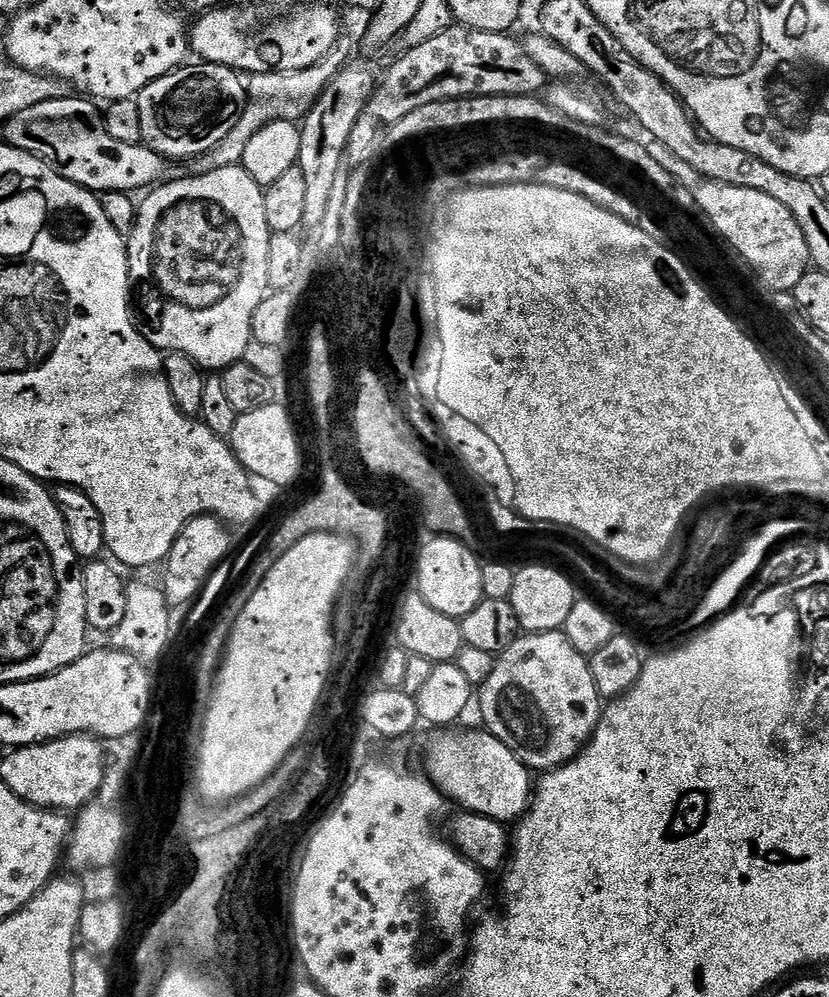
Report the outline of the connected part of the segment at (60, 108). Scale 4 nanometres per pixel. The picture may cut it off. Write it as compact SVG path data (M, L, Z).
M70 95L54 102L41 102L38 106L30 106L30 110L22 110L22 114L14 114L14 118L10 118L2 125L3 143L18 150L26 150L26 154L34 154L34 158L42 158L42 162L46 162L55 172L62 174L62 178L97 194L105 192L137 194L136 192L140 191L143 193L165 179L164 171L170 167L165 157L143 142L139 144L118 142L118 138L112 137L110 130L106 130L101 109L96 109L99 107L91 99L76 99L75 95Z

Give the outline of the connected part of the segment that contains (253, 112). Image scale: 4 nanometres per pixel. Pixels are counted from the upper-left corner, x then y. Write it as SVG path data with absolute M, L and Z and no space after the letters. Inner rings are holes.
M342 38L336 43L334 50L330 50L330 54L322 58L322 62L314 62L314 66L306 66L306 70L255 73L246 84L248 105L244 107L238 126L234 126L234 130L230 130L230 134L226 134L226 138L222 138L218 146L211 148L195 162L189 163L186 168L187 175L201 176L207 172L222 170L231 164L239 165L244 159L246 145L250 142L250 138L254 138L254 134L258 134L258 130L262 130L262 126L270 122L275 120L303 121L308 111L316 105L318 98L326 90L326 86L330 86L330 82L334 82L334 78L344 69L344 65L349 63L351 56L348 55L351 52L351 42L348 38Z

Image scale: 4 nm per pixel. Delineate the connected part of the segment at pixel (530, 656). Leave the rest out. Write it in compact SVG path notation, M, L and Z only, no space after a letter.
M563 631L530 632L517 636L506 651L496 656L496 665L490 678L479 685L478 704L479 700L483 727L506 742L516 757L536 774L551 772L553 768L569 764L591 740L600 725L602 697L594 686L588 657L570 646L570 638L566 638Z

